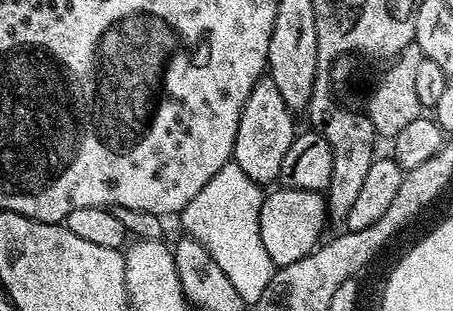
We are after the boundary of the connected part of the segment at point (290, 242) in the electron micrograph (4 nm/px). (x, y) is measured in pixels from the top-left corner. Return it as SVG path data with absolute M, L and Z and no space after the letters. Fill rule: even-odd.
M280 186L279 191L268 190L263 197L261 205L261 242L265 250L275 262L276 268L293 265L310 251L314 251L321 242L319 234L323 226L329 223L327 213L327 200L318 191L305 191L303 189L289 189Z

